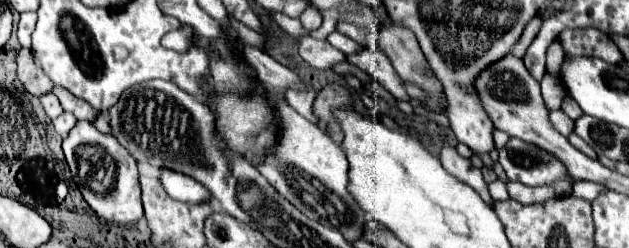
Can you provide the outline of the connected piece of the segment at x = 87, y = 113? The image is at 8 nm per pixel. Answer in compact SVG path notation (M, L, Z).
M54 86L52 92L56 94L61 105L64 106L64 110L70 110L78 120L90 120L90 122L94 120L96 110L86 104L84 100L75 97L67 89L60 86Z

